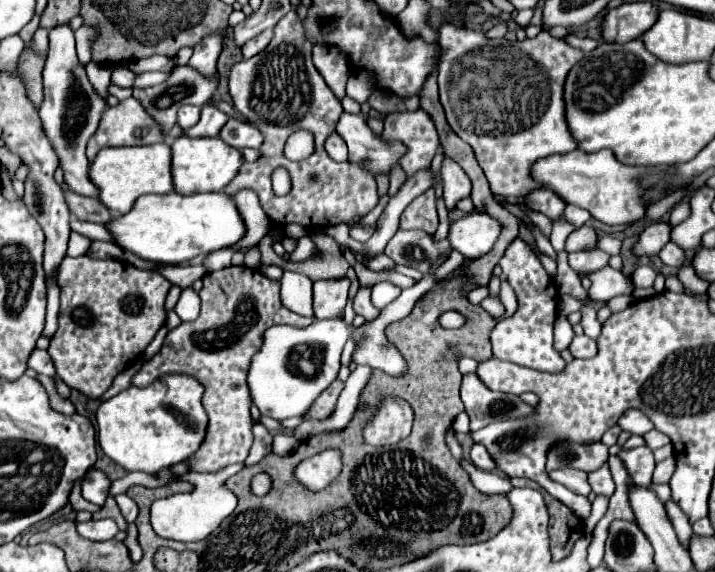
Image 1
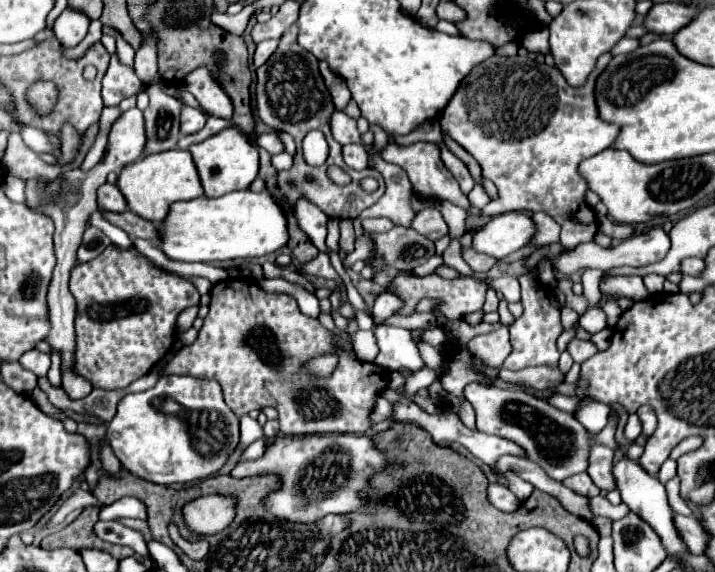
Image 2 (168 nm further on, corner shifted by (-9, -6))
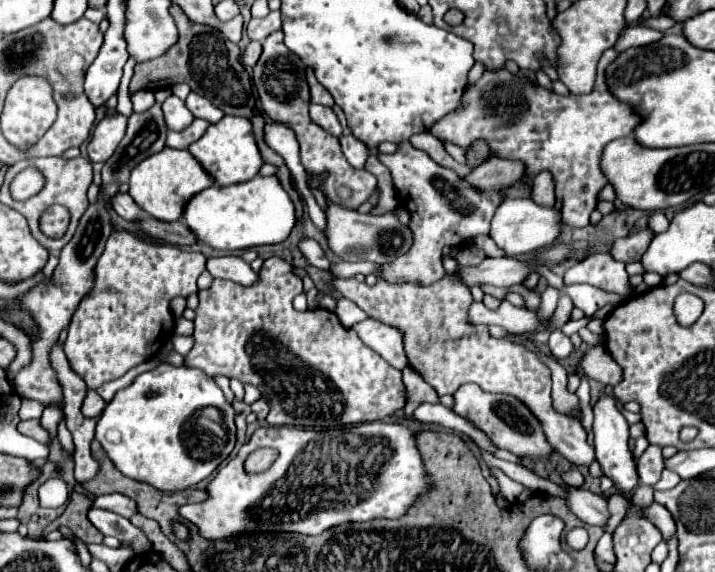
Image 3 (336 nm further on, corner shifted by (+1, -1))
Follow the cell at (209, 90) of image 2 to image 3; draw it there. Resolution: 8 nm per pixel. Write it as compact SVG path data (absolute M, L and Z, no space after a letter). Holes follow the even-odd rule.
M190 93L190 95L188 95L186 107L190 109L190 113L192 113L194 117L204 119L204 121L210 121L210 123L218 123L218 121L224 117L224 113L222 113L216 105L212 105L206 97L202 97L202 95L198 95L198 93Z

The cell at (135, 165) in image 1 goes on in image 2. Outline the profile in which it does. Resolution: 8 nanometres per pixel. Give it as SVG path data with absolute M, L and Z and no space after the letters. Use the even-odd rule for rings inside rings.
M166 150L158 154L150 154L140 158L138 162L132 162L130 166L124 166L118 174L116 186L124 194L128 208L134 214L140 214L140 218L148 218L150 222L162 222L168 206L178 200L194 200L202 196L202 186L196 174L196 166L192 162L192 156L188 150Z

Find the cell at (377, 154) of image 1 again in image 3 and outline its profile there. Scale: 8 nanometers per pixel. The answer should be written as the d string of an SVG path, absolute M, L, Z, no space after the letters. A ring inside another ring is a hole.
M310 105L310 117L322 127L326 129L328 133L332 133L334 137L340 137L342 135L342 127L338 123L338 117L334 115L334 111L330 107L324 107L324 105Z

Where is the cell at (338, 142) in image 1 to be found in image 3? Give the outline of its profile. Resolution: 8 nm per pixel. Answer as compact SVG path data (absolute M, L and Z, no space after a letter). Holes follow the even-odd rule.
M348 135L348 137L340 137L340 145L342 145L342 151L348 159L348 163L354 167L354 169L362 169L370 151L364 143L360 143L356 137Z

